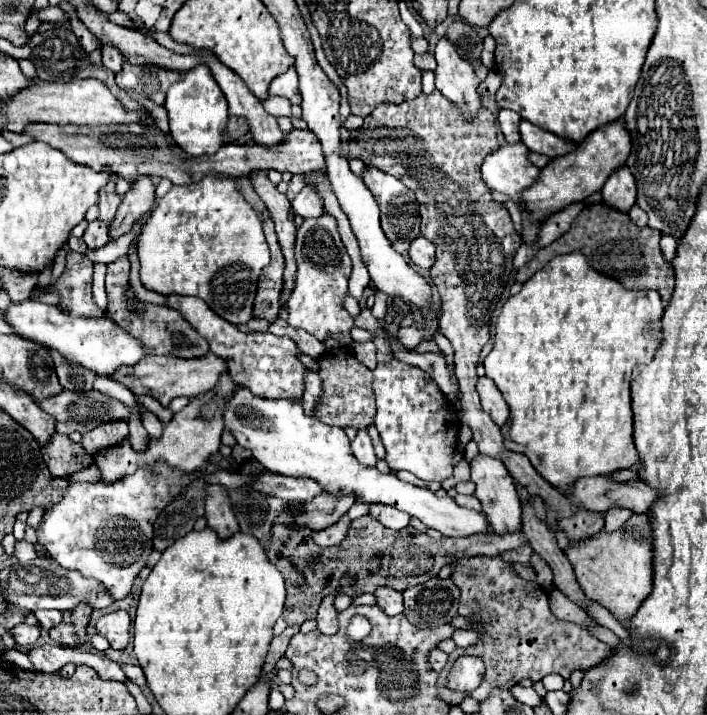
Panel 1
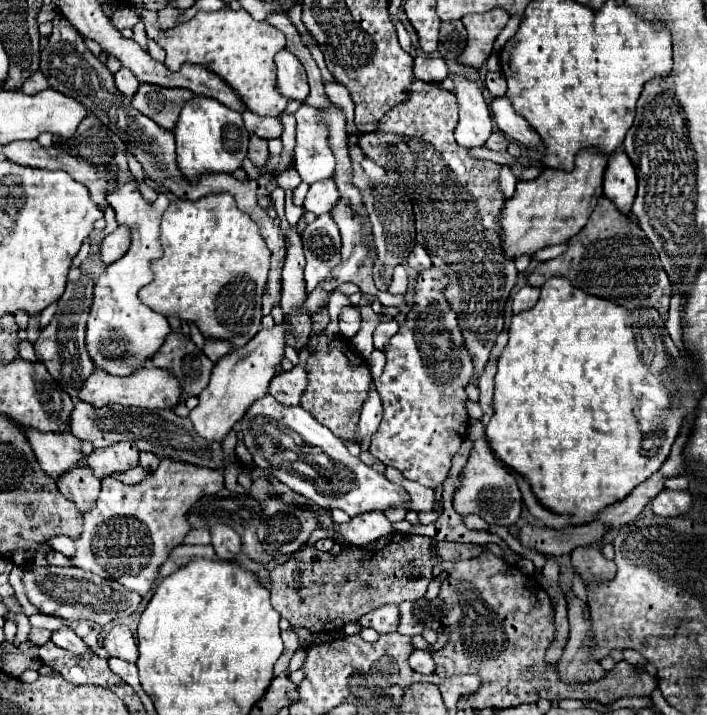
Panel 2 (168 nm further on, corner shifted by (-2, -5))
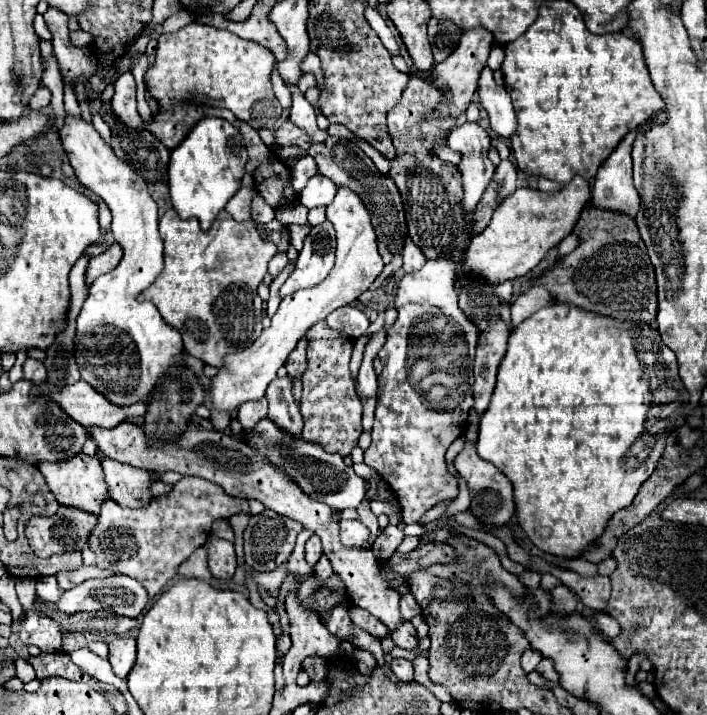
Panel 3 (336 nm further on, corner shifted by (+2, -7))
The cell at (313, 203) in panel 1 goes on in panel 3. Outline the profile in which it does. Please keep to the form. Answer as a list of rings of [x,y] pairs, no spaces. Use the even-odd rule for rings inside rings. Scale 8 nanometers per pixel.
[[[315,174],[313,178],[309,178],[307,186],[301,190],[299,200],[307,208],[329,206],[335,198],[335,192],[337,192],[337,186],[329,178],[325,178],[323,174]]]

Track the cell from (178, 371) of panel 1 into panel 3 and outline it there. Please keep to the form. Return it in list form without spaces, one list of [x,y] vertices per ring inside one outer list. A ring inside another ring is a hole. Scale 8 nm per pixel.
[[[79,380],[73,386],[51,386],[51,384],[43,384],[43,386],[35,386],[33,394],[45,394],[49,398],[53,398],[71,418],[75,418],[75,422],[83,424],[83,426],[101,426],[101,428],[113,428],[123,420],[137,420],[143,418],[147,412],[147,402],[139,400],[131,406],[115,406],[113,402],[107,402],[107,398],[103,398],[103,394],[97,394],[97,390],[93,390],[91,384]]]

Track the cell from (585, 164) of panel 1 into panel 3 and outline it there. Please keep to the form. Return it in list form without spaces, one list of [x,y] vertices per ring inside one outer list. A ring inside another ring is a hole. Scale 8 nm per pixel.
[[[575,176],[557,192],[541,192],[533,188],[517,188],[495,210],[489,226],[477,234],[465,254],[463,270],[483,276],[491,284],[501,284],[531,272],[541,258],[571,234],[581,210],[591,200],[591,184],[583,176]]]

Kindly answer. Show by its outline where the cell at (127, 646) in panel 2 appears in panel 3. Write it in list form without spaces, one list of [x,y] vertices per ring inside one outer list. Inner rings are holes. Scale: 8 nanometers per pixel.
[[[125,636],[113,638],[109,642],[109,662],[113,666],[115,676],[127,678],[127,674],[135,664],[135,640]]]

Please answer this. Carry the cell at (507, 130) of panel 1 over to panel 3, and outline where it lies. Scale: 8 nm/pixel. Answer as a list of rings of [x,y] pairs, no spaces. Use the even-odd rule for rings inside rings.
[[[501,160],[501,164],[495,170],[495,180],[499,184],[499,194],[501,198],[509,196],[515,190],[515,178],[517,178],[517,168],[511,160]]]

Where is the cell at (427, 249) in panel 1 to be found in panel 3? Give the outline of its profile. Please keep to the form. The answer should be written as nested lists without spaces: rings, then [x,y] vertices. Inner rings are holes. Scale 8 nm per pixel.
[[[411,240],[405,242],[401,256],[403,256],[403,270],[405,272],[415,272],[415,270],[419,270],[427,262],[423,252]]]

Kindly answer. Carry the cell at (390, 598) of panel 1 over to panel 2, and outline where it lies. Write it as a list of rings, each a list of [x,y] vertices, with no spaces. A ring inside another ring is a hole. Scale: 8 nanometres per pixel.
[[[397,606],[377,608],[377,610],[361,616],[361,618],[359,618],[359,624],[361,624],[363,628],[373,628],[373,630],[377,630],[379,634],[395,632],[395,630],[397,630],[397,624],[399,624],[399,610],[397,610]]]

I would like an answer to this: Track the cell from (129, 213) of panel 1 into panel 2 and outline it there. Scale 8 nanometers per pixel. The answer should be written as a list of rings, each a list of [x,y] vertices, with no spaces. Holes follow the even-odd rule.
[[[119,226],[115,232],[111,232],[109,236],[103,238],[101,248],[99,248],[99,258],[103,264],[111,264],[117,262],[129,248],[129,238],[131,238],[131,230]]]

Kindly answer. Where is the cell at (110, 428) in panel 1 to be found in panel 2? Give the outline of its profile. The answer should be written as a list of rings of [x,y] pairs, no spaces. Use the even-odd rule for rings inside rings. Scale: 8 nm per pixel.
[[[127,442],[115,444],[111,448],[99,448],[87,456],[87,464],[93,470],[95,478],[103,480],[117,472],[127,472],[139,466],[139,450],[135,448],[135,444]]]

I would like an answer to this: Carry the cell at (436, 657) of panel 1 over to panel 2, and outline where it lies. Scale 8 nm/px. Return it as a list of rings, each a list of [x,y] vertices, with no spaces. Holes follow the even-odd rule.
[[[413,650],[413,654],[409,656],[409,666],[419,674],[433,674],[435,670],[433,656],[427,650]]]

